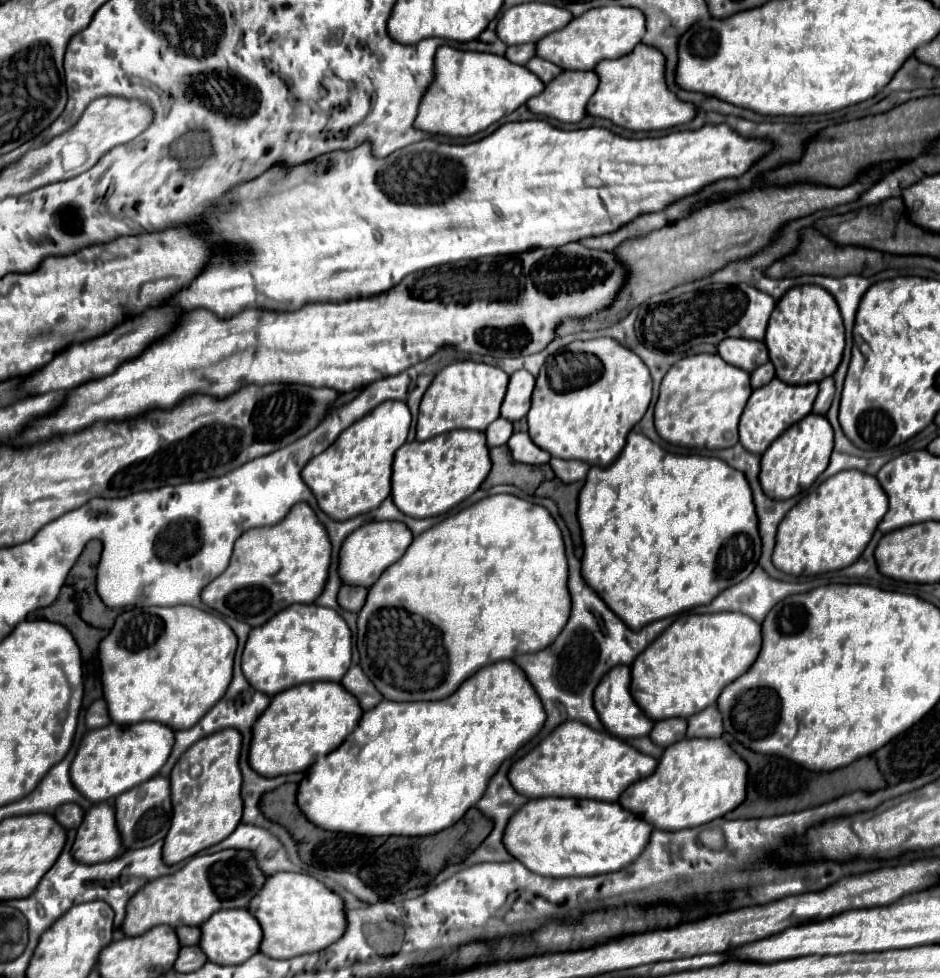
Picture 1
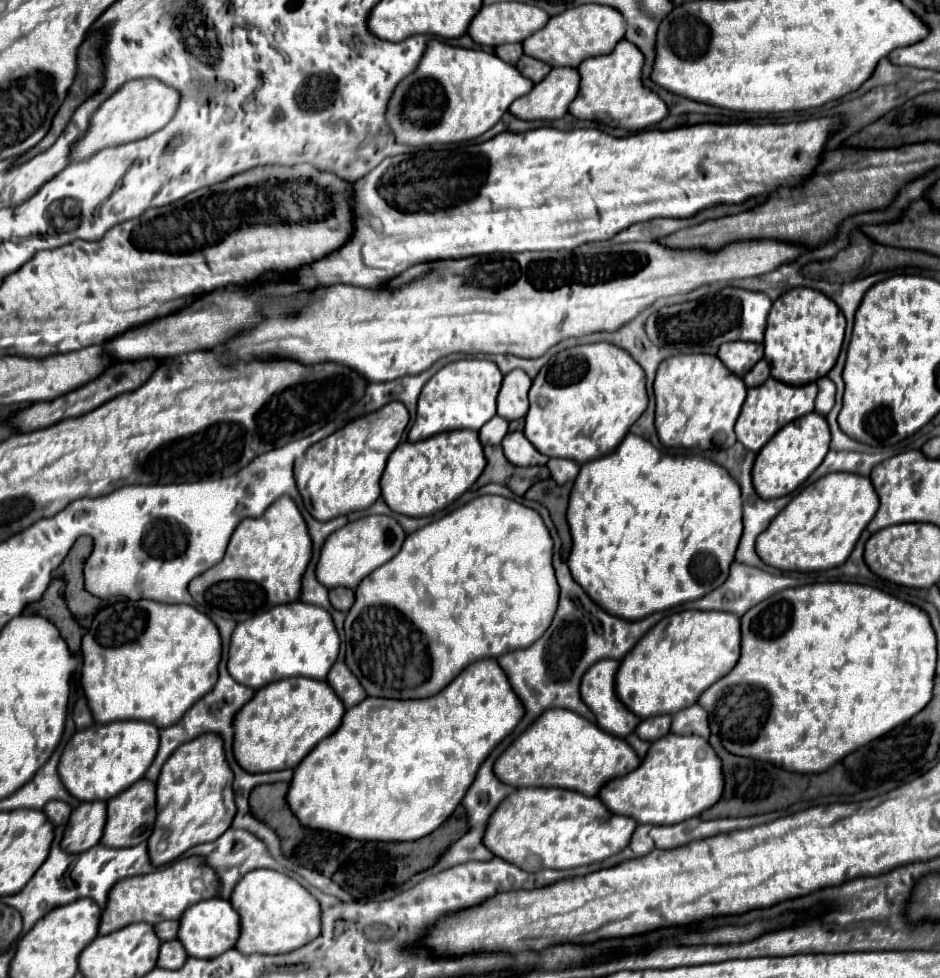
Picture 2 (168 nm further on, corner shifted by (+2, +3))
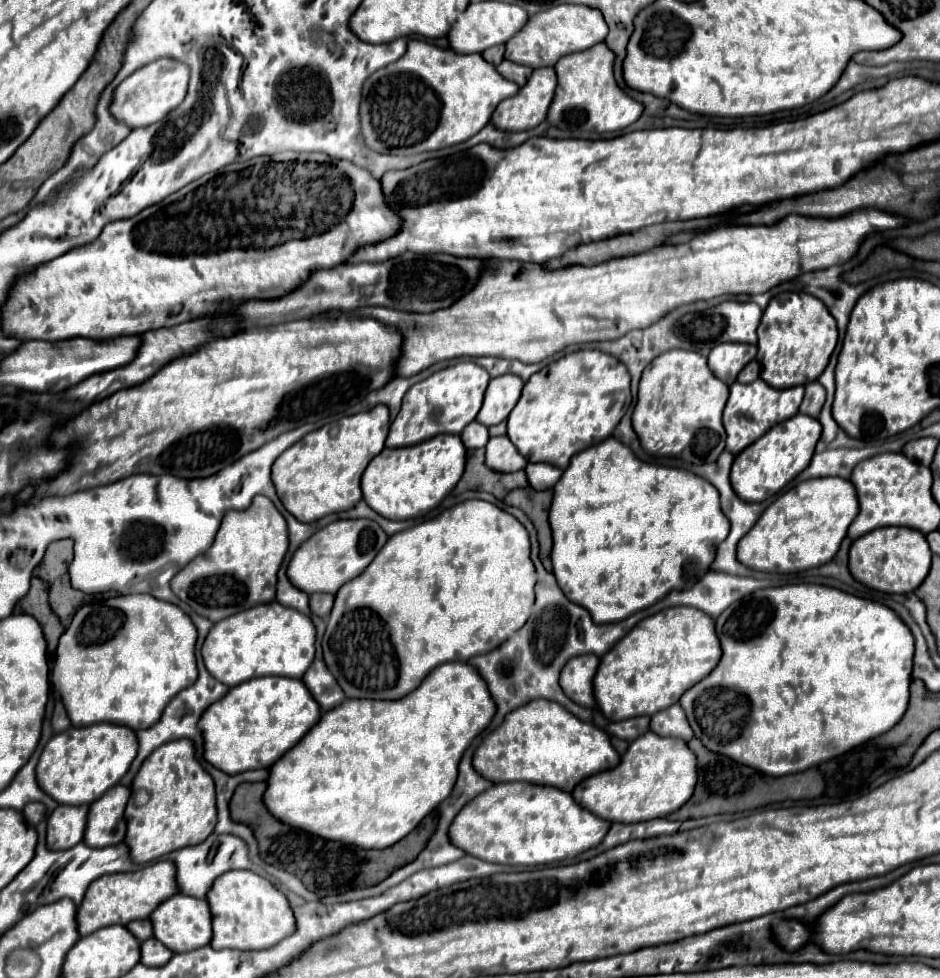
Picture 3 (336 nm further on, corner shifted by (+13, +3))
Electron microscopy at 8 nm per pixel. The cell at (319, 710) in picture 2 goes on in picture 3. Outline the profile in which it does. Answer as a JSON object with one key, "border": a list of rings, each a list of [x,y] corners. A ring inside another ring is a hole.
{"border":[[[257,677],[257,679],[249,679],[249,681],[245,681],[245,683],[239,683],[239,685],[231,687],[229,693],[225,693],[225,699],[215,701],[215,703],[209,705],[209,709],[201,715],[201,733],[203,733],[203,737],[205,737],[205,741],[203,741],[203,757],[205,757],[207,763],[213,763],[217,769],[221,769],[221,771],[225,771],[225,773],[229,773],[229,775],[243,773],[243,771],[249,771],[249,769],[267,769],[267,767],[271,767],[285,751],[289,751],[293,745],[297,745],[297,743],[303,739],[303,735],[319,721],[319,717],[321,717],[321,709],[319,709],[319,705],[317,705],[317,701],[313,701],[309,689],[305,689],[305,683],[303,683],[301,679],[291,679],[291,677]]]}

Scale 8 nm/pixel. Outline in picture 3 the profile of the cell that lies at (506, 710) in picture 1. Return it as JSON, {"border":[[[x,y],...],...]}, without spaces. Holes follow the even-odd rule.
{"border":[[[469,663],[439,665],[435,671],[429,673],[429,677],[413,693],[409,693],[409,697],[405,697],[401,701],[345,699],[341,705],[325,711],[321,715],[321,721],[317,721],[317,725],[293,749],[289,749],[289,753],[285,753],[285,757],[281,757],[281,761],[275,761],[271,765],[269,779],[267,779],[267,791],[263,795],[265,807],[279,821],[283,821],[291,827],[303,829],[311,835],[323,837],[327,841],[341,841],[341,843],[349,843],[349,845],[355,845],[355,847],[361,847],[361,849],[387,849],[387,847],[395,845],[397,841],[401,841],[405,835],[409,835],[421,823],[421,819],[425,815],[429,815],[445,797],[449,797],[449,793],[455,785],[455,779],[457,779],[457,765],[461,761],[463,751],[491,723],[493,715],[495,715],[495,703],[491,701],[487,685],[481,679],[481,675],[477,675],[475,667],[471,667]]]}

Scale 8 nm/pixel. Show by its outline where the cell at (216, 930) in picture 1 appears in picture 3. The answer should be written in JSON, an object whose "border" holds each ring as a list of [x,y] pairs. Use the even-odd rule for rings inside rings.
{"border":[[[175,893],[173,897],[165,899],[161,907],[157,907],[151,913],[151,923],[153,923],[153,935],[159,939],[165,947],[169,947],[173,953],[185,953],[185,951],[195,951],[199,947],[209,945],[211,941],[211,913],[209,905],[205,899],[195,899],[183,893]]]}

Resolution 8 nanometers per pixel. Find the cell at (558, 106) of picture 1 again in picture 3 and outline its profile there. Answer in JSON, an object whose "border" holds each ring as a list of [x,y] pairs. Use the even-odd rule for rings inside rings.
{"border":[[[553,67],[535,69],[529,81],[519,89],[515,97],[509,97],[497,105],[491,123],[505,131],[525,131],[537,127],[545,117],[553,101],[557,75]]]}

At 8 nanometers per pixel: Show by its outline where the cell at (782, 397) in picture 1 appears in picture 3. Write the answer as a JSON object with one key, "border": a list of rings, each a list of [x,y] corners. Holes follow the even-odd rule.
{"border":[[[757,379],[749,385],[743,383],[733,383],[729,387],[729,399],[723,411],[723,425],[727,431],[727,451],[737,455],[745,447],[749,447],[753,441],[757,441],[763,433],[767,433],[773,425],[779,421],[785,421],[793,417],[801,405],[803,399],[803,387],[799,385],[797,389],[773,389],[765,385],[765,381]]]}

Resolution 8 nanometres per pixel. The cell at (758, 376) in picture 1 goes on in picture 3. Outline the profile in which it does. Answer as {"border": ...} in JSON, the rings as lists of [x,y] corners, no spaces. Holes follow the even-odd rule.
{"border":[[[751,361],[749,365],[745,365],[745,367],[743,367],[743,371],[739,373],[737,381],[739,381],[739,383],[751,383],[751,381],[755,381],[755,379],[759,377],[759,373],[761,373],[759,363],[757,363],[757,361]]]}

